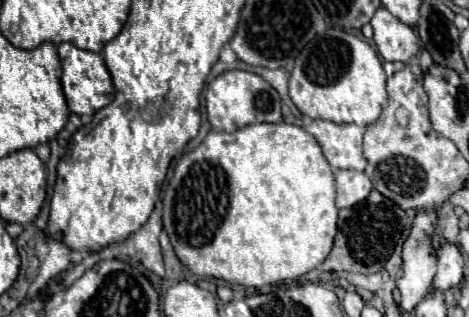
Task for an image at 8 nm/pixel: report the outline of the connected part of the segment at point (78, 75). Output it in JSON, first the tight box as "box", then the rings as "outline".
{"box":[57,42,113,116],"outline":[[[63,42],[57,46],[59,50],[59,58],[61,58],[61,66],[63,66],[63,76],[61,76],[61,84],[63,84],[63,92],[69,104],[69,110],[73,114],[89,114],[93,116],[97,110],[101,110],[103,106],[107,106],[113,100],[113,82],[111,82],[111,74],[105,68],[105,62],[101,58],[101,54],[89,52],[89,50],[81,50],[69,42]]]}

